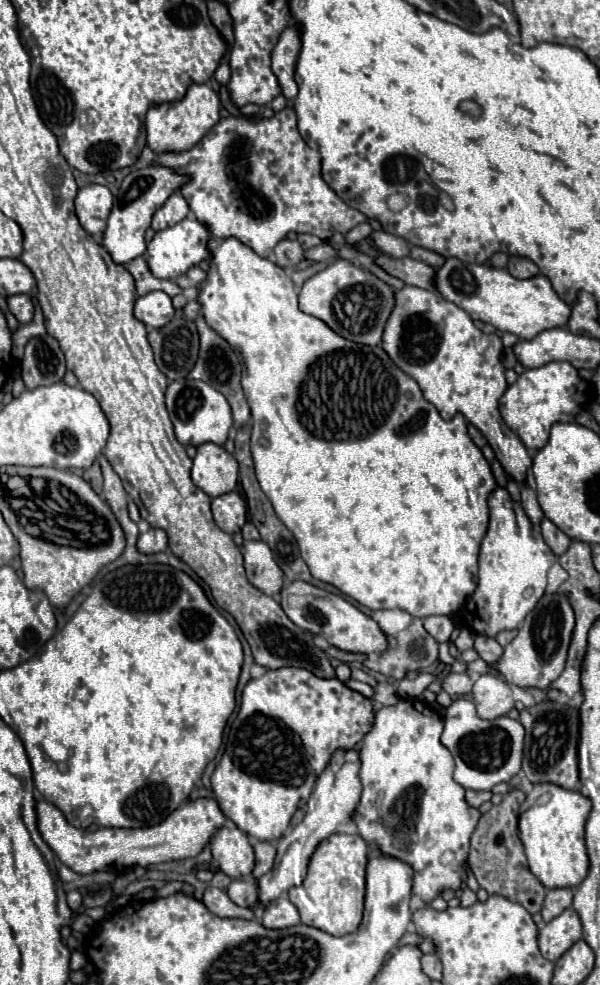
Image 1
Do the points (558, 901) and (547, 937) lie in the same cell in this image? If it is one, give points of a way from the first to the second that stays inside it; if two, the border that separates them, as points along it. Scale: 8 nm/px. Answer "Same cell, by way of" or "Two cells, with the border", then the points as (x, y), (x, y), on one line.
Two cells, with the border (544, 923), (551, 921), (554, 917), (560, 915), (560, 913), (562, 913), (564, 909), (568, 909), (568, 907), (572, 906)

